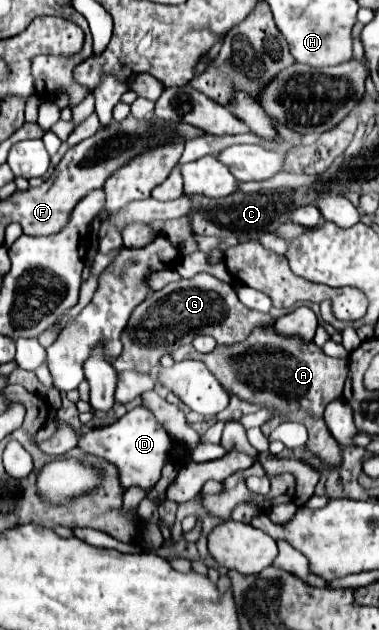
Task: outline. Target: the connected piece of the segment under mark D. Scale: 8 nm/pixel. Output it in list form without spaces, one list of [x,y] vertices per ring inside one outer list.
[[[135,408],[127,412],[123,418],[119,418],[115,424],[109,424],[105,428],[95,428],[83,434],[79,438],[79,448],[113,462],[119,468],[119,480],[123,488],[137,484],[149,490],[159,480],[161,468],[167,458],[175,456],[175,462],[183,464],[183,446],[177,442],[175,444],[171,442],[165,428],[157,422],[153,412],[147,408]]]

